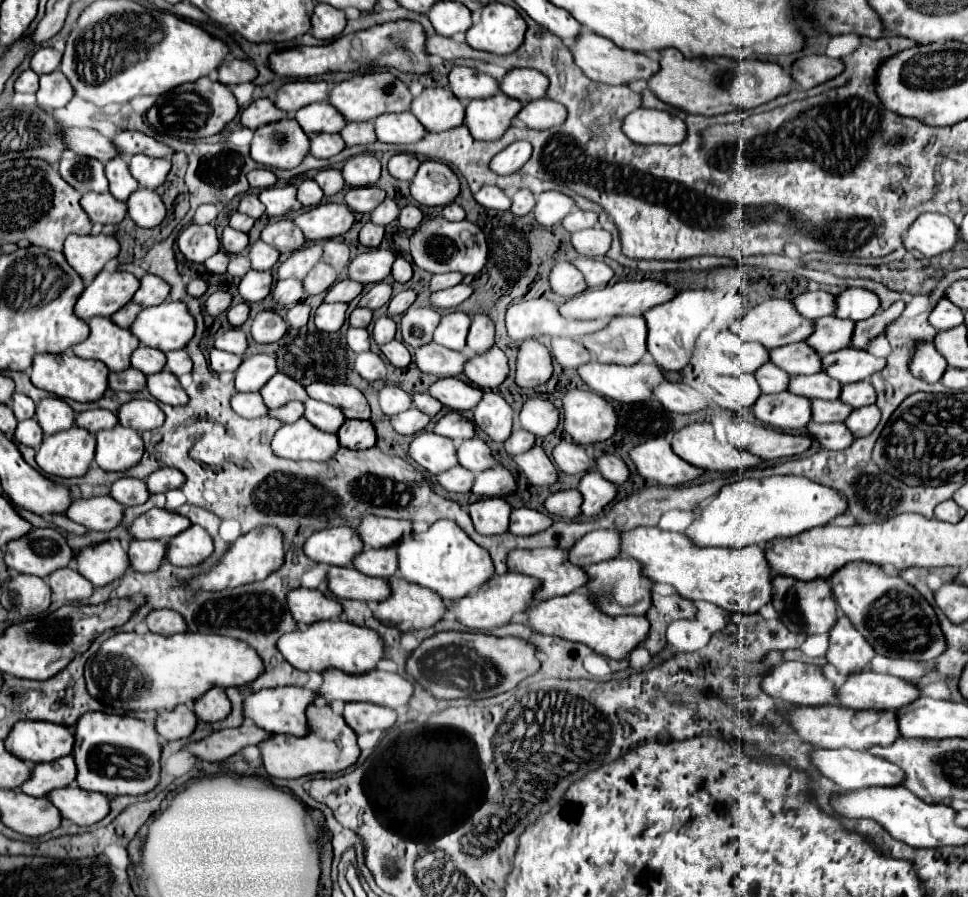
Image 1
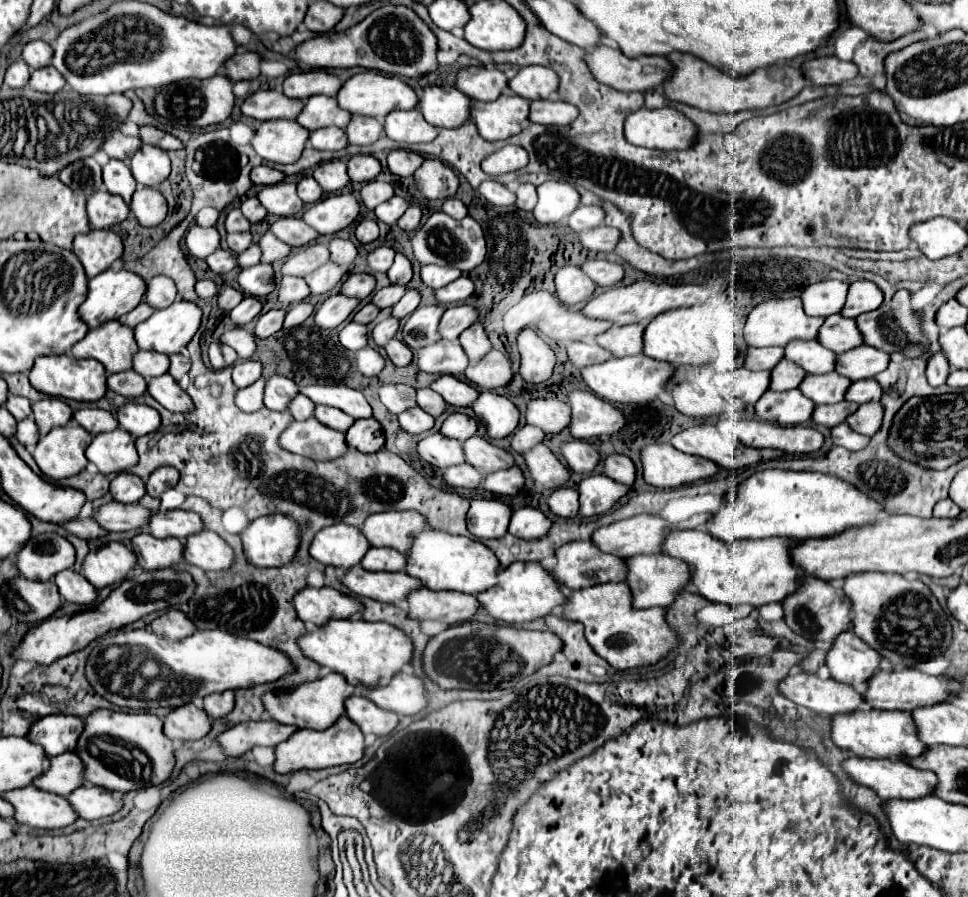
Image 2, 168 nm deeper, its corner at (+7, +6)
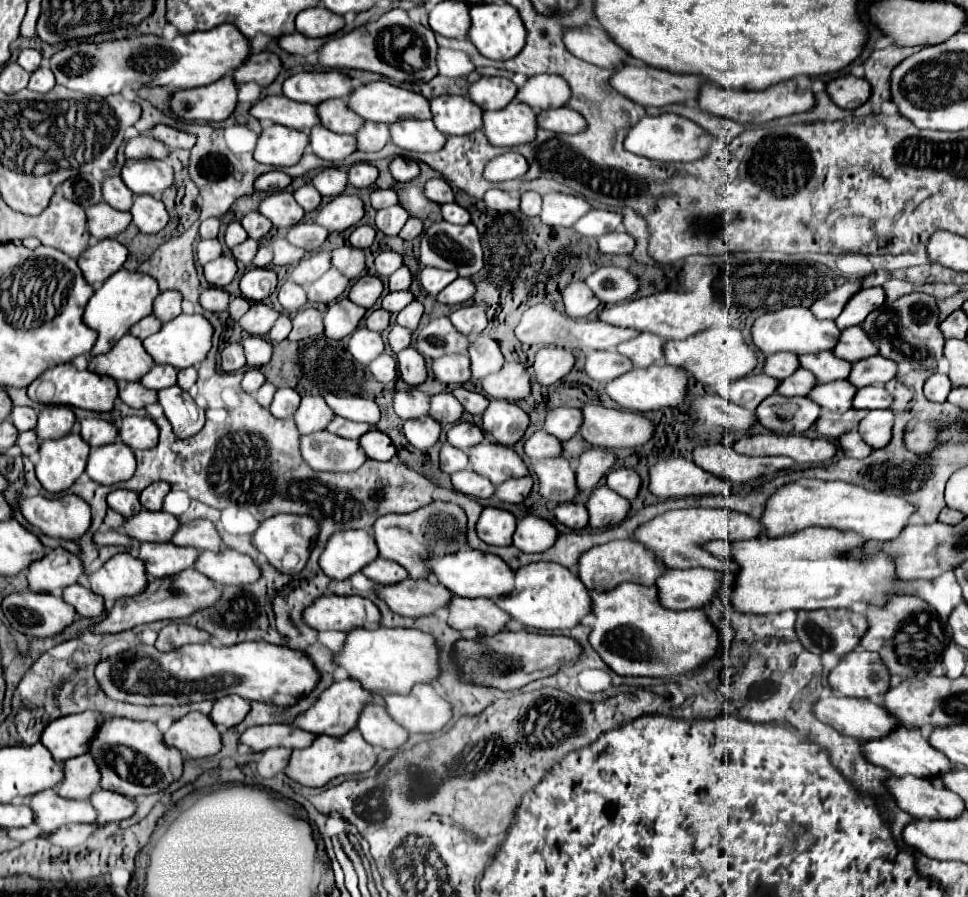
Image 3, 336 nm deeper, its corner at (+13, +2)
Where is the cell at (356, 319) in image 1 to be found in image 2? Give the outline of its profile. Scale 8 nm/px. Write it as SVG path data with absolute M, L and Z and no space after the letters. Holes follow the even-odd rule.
M367 304L367 306L363 306L363 308L359 308L355 312L353 320L359 322L359 324L369 324L369 322L373 322L377 318L377 314L379 314L379 308L375 304Z

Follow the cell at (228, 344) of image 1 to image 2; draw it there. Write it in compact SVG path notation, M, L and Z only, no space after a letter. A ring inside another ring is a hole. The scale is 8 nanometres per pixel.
M235 328L235 330L229 330L221 336L221 342L223 344L229 344L231 348L237 350L239 358L243 360L249 360L255 350L257 350L257 344L255 344L255 334L245 330L245 328Z

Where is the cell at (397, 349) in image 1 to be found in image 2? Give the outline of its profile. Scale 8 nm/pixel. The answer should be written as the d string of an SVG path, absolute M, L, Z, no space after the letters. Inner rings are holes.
M393 338L387 346L385 346L385 352L389 356L389 360L395 364L395 366L409 366L413 362L413 352L411 348L407 348L405 342Z

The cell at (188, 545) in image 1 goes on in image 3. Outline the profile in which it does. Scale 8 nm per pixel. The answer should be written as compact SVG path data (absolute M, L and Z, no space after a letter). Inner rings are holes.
M225 548L223 552L201 552L195 560L195 570L205 574L219 586L249 584L255 582L261 574L259 566L247 554L231 548Z

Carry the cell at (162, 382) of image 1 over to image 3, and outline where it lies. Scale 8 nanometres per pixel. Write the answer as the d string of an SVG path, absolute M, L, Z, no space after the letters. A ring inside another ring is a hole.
M169 386L157 392L157 400L163 406L165 418L171 422L173 432L181 438L195 436L205 424L203 408L197 408L191 396L179 386Z

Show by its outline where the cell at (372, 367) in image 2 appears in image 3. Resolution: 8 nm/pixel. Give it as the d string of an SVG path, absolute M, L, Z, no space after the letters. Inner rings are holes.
M381 354L377 360L373 360L373 362L369 364L369 372L373 374L375 380L379 380L379 382L389 382L389 380L393 380L395 374L397 374L397 372L395 372L395 366L397 366L397 362L395 362L393 356Z

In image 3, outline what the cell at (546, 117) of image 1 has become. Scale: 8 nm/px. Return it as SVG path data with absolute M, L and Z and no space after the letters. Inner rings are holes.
M561 106L557 110L541 110L537 114L537 126L561 134L577 134L585 130L585 118L579 112Z

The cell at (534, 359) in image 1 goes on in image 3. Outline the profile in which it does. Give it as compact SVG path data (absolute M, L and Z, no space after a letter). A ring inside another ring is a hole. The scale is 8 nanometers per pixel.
M555 346L541 348L535 354L535 364L533 364L535 374L533 374L533 378L541 386L549 386L549 384L561 380L565 374L569 374L573 364L575 364L575 358L569 350L555 348Z

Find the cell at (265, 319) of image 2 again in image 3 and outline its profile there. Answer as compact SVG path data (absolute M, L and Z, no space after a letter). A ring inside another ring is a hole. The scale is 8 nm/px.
M279 316L273 324L273 328L267 332L267 338L271 342L279 342L279 340L285 340L287 334L289 334L289 328L291 328L291 320L289 316Z

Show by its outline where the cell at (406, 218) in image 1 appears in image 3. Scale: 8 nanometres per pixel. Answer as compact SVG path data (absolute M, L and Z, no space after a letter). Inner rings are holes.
M409 218L409 220L405 222L405 226L403 226L403 230L399 232L399 236L401 236L403 240L413 240L413 238L417 238L421 232L423 232L423 222L421 222L419 218Z

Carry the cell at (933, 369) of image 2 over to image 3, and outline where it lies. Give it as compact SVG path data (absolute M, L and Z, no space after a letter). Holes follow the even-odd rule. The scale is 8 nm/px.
M935 372L925 382L925 396L933 402L945 402L945 398L949 394L949 388L951 388L949 376Z

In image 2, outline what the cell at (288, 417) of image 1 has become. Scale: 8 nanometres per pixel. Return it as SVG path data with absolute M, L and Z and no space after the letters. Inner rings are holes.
M297 394L289 404L289 412L293 414L295 420L307 420L315 414L315 404L313 404L311 398L307 398L303 394Z

